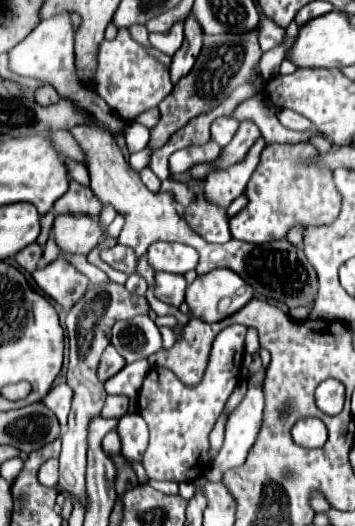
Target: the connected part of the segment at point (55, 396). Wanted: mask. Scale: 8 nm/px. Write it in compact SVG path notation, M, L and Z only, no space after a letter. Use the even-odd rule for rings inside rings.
M59 383L43 399L43 403L57 415L61 427L65 427L65 423L67 423L67 415L71 409L71 397L73 397L71 387L67 383Z

